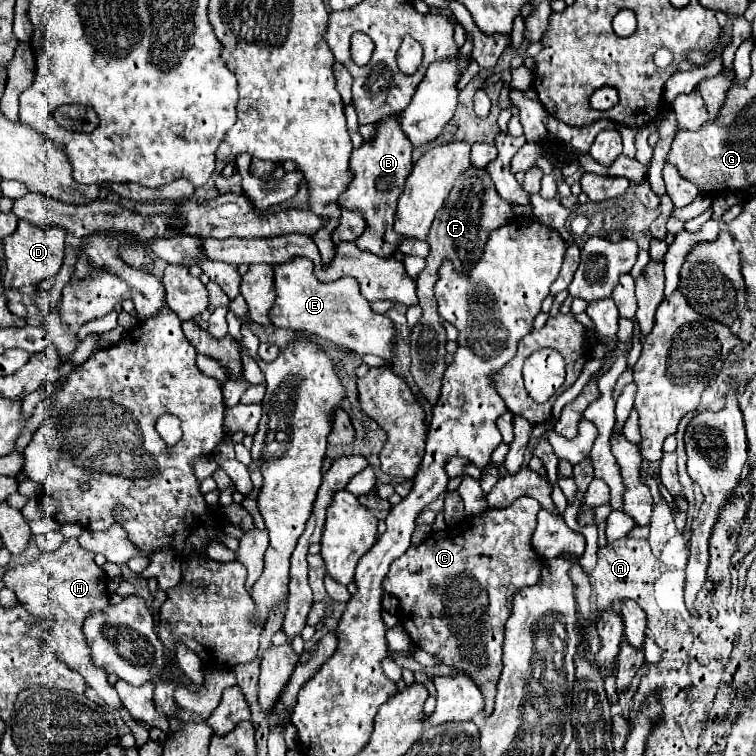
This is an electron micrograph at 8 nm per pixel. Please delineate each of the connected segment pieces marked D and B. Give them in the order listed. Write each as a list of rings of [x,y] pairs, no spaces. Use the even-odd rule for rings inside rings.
[[[18,222],[18,228],[14,234],[6,236],[4,242],[4,254],[6,254],[6,272],[4,272],[4,286],[6,288],[24,288],[24,286],[34,286],[50,276],[54,276],[64,258],[64,238],[66,232],[58,226],[50,226],[46,230],[38,230],[38,226],[28,224],[28,222]]]
[[[398,114],[388,116],[386,120],[380,120],[376,128],[376,136],[352,152],[352,158],[350,158],[352,182],[346,188],[346,192],[342,192],[338,198],[340,208],[358,210],[366,218],[366,230],[360,234],[358,240],[354,240],[354,244],[360,250],[368,250],[382,258],[390,258],[396,252],[400,240],[404,240],[404,236],[394,234],[392,226],[394,226],[396,202],[412,170],[412,144],[406,138],[406,134],[398,130],[400,126],[396,116]]]

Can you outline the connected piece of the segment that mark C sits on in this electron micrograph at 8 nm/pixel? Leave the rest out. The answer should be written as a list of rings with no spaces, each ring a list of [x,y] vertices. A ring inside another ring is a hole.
[[[524,496],[508,508],[490,508],[484,514],[474,516],[467,528],[446,528],[442,532],[434,532],[420,546],[410,546],[402,558],[396,558],[382,582],[382,588],[400,600],[400,624],[410,634],[412,642],[420,650],[434,654],[440,662],[466,670],[466,674],[470,674],[470,678],[478,684],[486,700],[484,716],[488,716],[494,708],[496,684],[502,674],[504,624],[512,610],[512,596],[514,592],[540,582],[544,562],[530,544],[538,510],[538,500]],[[428,582],[436,584],[438,592],[432,592]]]

